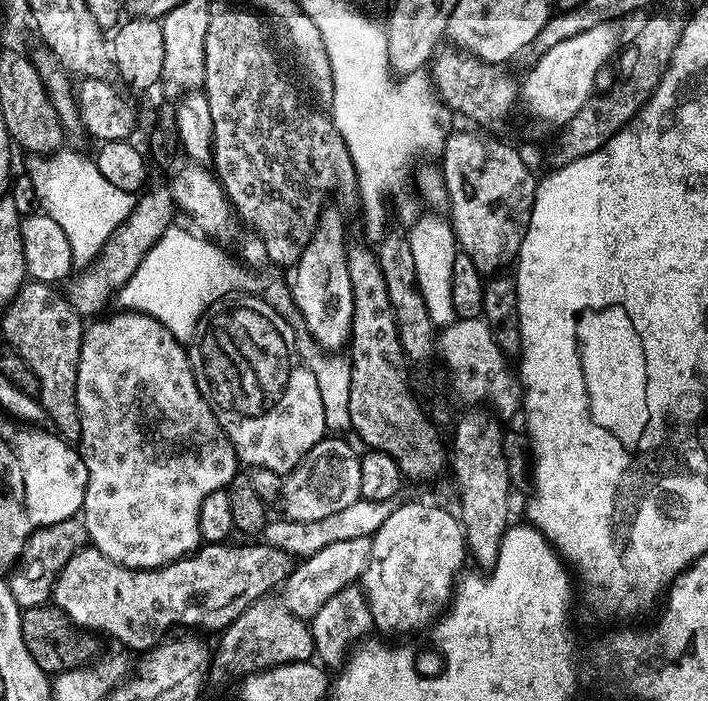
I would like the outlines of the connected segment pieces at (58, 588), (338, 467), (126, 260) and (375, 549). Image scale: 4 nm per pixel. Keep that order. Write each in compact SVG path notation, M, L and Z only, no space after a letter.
M228 542L205 543L192 555L166 564L163 568L127 568L106 558L106 554L96 548L85 546L69 558L66 566L62 566L62 574L58 574L52 591L51 603L61 608L79 628L93 634L105 632L118 643L137 648L137 653L143 654L153 647L151 636L155 632L164 632L175 624L185 624L188 630L205 628L213 634L228 628L234 618L238 618L253 602L276 590L272 588L279 589L289 579L287 576L292 572L292 563L294 557L290 553L263 542L236 545Z
M325 438L319 440L296 467L283 477L278 493L288 507L287 519L314 520L327 518L350 503L361 499L362 466L350 456L353 445L344 438Z
M164 187L156 188L153 192L147 192L145 191L135 201L132 213L124 219L123 224L116 229L116 233L108 239L108 243L104 245L100 255L96 257L91 266L85 267L81 271L84 273L80 277L77 275L67 285L69 288L66 288L66 295L69 302L75 306L77 312L85 317L95 317L99 313L96 311L111 296L113 299L119 293L120 289L124 287L124 283L132 277L134 270L142 262L142 258L148 253L152 244L158 242L160 235L173 223L174 201L171 191Z
M405 502L400 509L396 510L390 518L386 519L376 534L372 536L372 557L366 566L364 575L362 577L362 587L364 590L364 597L368 600L370 606L370 614L372 615L372 623L375 631L380 632L416 632L419 628L427 629L430 622L435 621L447 609L451 599L452 593L456 587L458 577L465 571L464 556L466 560L466 541L464 539L463 527L455 515L452 516L444 508L435 508L432 504L412 504L412 502Z

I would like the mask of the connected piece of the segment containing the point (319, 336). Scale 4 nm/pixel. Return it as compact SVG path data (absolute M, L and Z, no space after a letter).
M331 210L321 212L300 261L294 265L296 277L290 283L290 291L299 319L304 319L303 327L325 350L340 350L343 344L345 347L349 343L352 334L355 294L352 293L347 257L343 218Z

